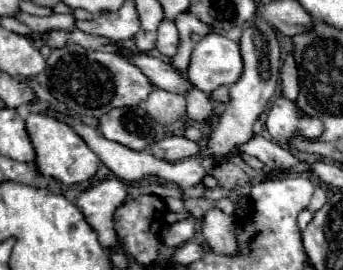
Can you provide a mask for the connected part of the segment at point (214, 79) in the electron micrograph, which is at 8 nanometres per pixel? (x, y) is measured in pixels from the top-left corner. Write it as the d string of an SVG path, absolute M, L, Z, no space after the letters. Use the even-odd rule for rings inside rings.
M223 34L203 36L193 52L187 68L189 82L205 94L211 94L217 86L231 86L243 72L243 60L239 44Z

